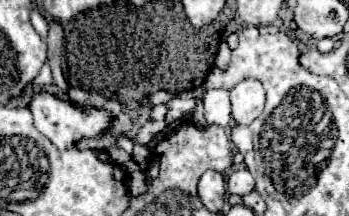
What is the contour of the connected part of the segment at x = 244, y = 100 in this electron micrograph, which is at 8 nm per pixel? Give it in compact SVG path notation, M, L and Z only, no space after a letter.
M246 78L230 90L232 118L236 124L250 124L260 116L264 110L264 94L264 86L254 78Z

